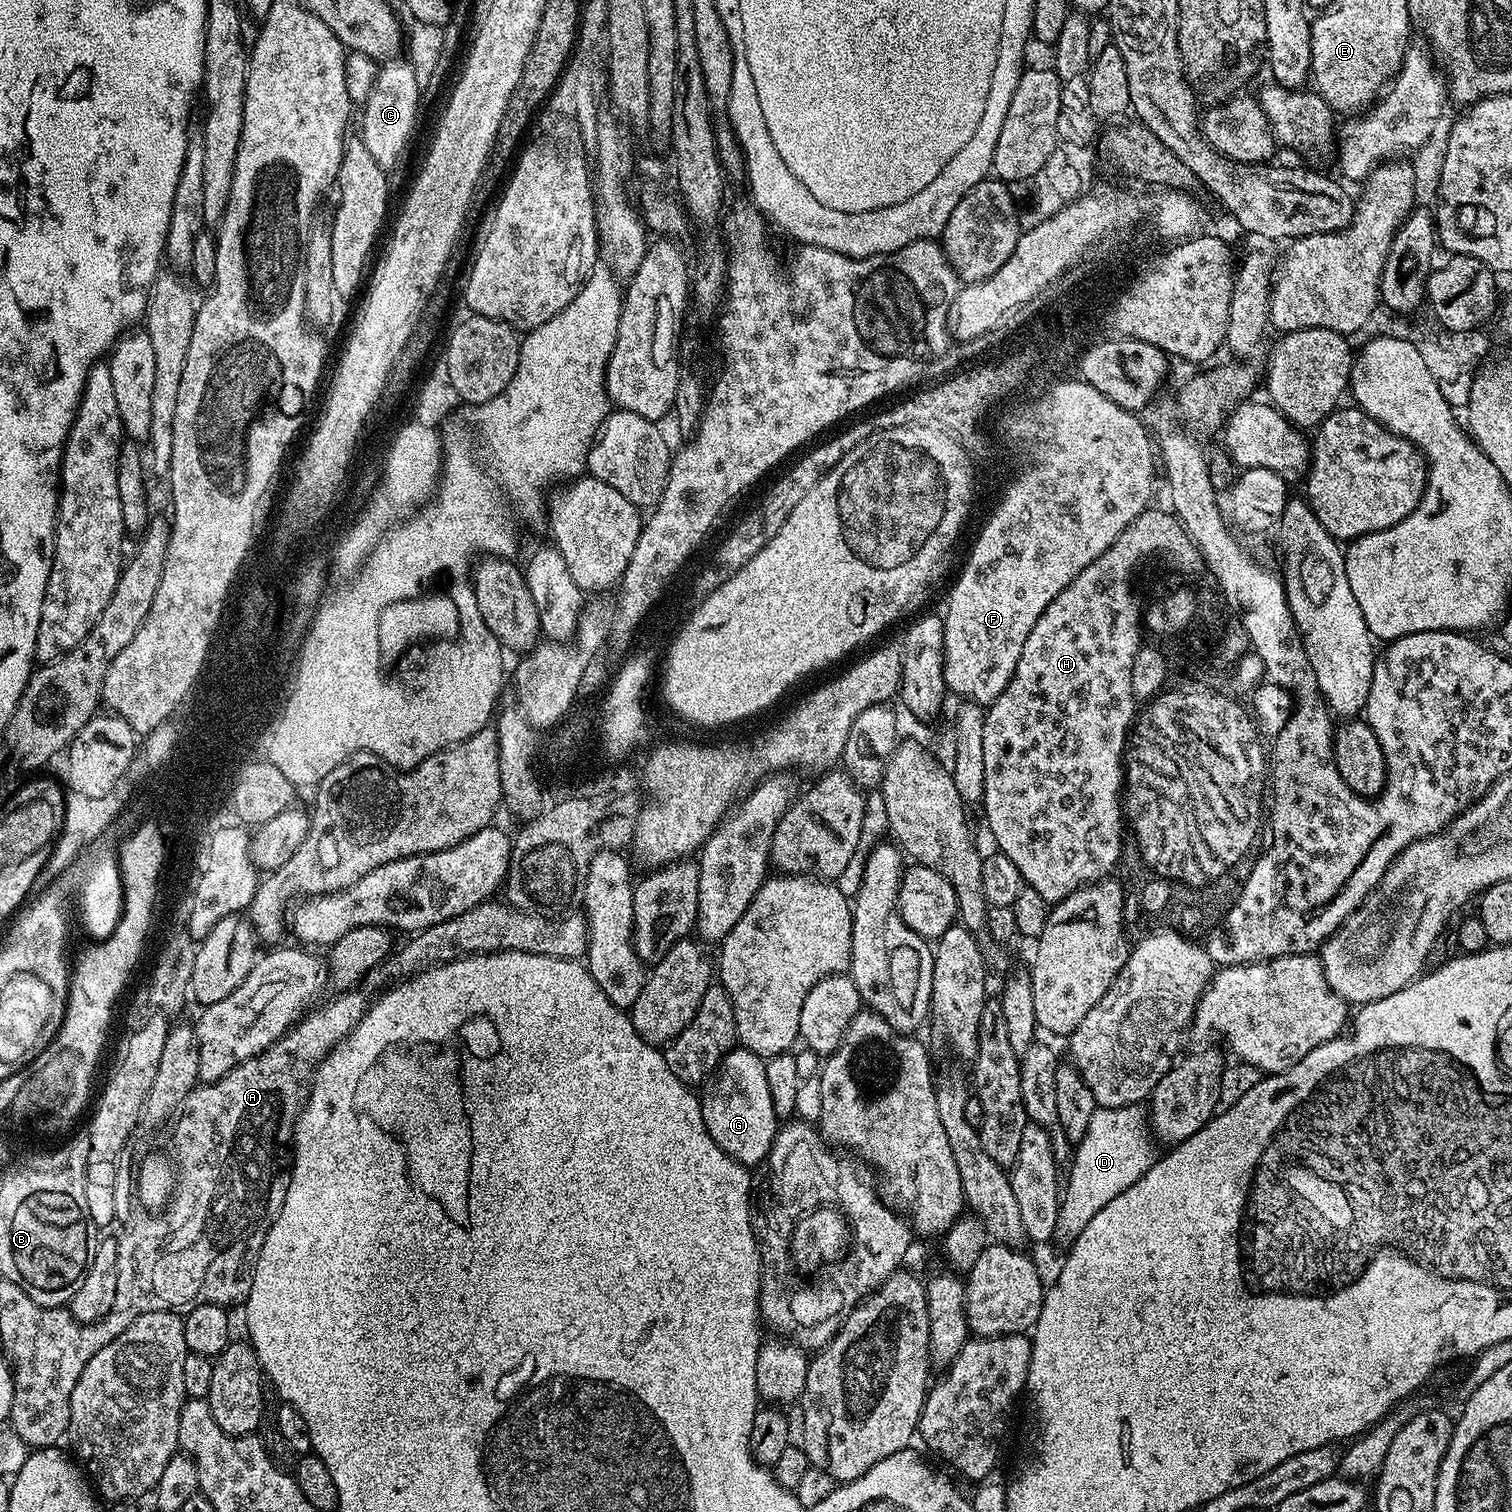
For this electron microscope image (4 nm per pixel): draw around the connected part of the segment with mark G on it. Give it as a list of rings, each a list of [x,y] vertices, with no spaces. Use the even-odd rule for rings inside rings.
[[[737,1046],[724,1056],[720,1067],[707,1081],[703,1089],[705,1092],[702,1092],[702,1118],[706,1122],[706,1130],[710,1130],[710,1138],[745,1166],[763,1165],[767,1161],[778,1131],[765,1061],[765,1057],[754,1054],[749,1048]]]

